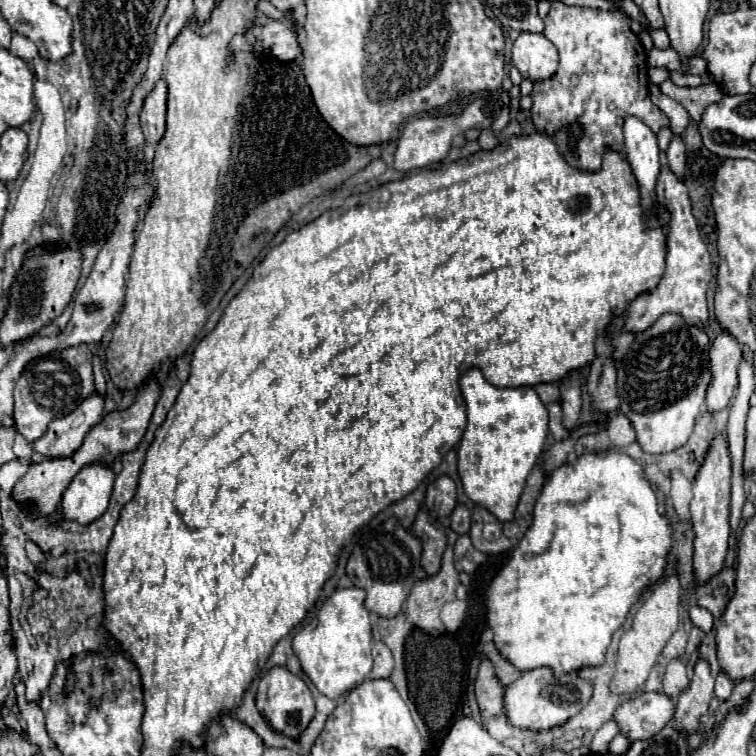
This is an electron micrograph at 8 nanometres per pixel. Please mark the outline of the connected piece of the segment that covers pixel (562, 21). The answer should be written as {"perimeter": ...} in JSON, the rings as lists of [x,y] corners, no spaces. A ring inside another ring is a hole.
{"perimeter":[[[552,1],[550,13],[544,19],[544,35],[556,45],[560,53],[560,67],[554,77],[534,83],[532,93],[532,123],[536,131],[542,131],[550,137],[554,137],[556,147],[564,155],[564,159],[580,169],[580,171],[600,171],[602,157],[606,149],[614,149],[622,153],[622,125],[624,117],[634,115],[640,121],[644,121],[654,133],[658,133],[662,127],[668,127],[668,117],[656,109],[648,95],[648,67],[646,67],[646,53],[640,43],[640,37],[630,29],[630,17],[622,13],[620,9],[614,11],[602,11],[602,9],[588,9],[588,7],[570,7],[562,1]],[[578,123],[582,127],[584,139],[570,139],[570,127]]]}

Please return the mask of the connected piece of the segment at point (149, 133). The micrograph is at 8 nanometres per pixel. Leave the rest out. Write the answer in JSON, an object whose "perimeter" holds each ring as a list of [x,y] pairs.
{"perimeter":[[[160,79],[148,97],[144,97],[144,109],[140,111],[140,127],[146,137],[146,143],[156,145],[166,129],[166,81]]]}

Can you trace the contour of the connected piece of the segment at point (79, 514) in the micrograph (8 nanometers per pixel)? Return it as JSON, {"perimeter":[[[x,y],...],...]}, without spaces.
{"perimeter":[[[90,463],[78,471],[62,497],[62,513],[80,525],[88,525],[108,509],[114,471],[104,463]]]}

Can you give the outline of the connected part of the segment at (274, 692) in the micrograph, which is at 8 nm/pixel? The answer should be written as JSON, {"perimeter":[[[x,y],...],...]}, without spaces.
{"perimeter":[[[274,667],[272,671],[268,671],[260,679],[258,695],[256,695],[256,707],[274,731],[278,731],[290,739],[300,739],[298,735],[302,735],[306,731],[308,723],[314,717],[314,699],[310,695],[308,685],[284,667]]]}

